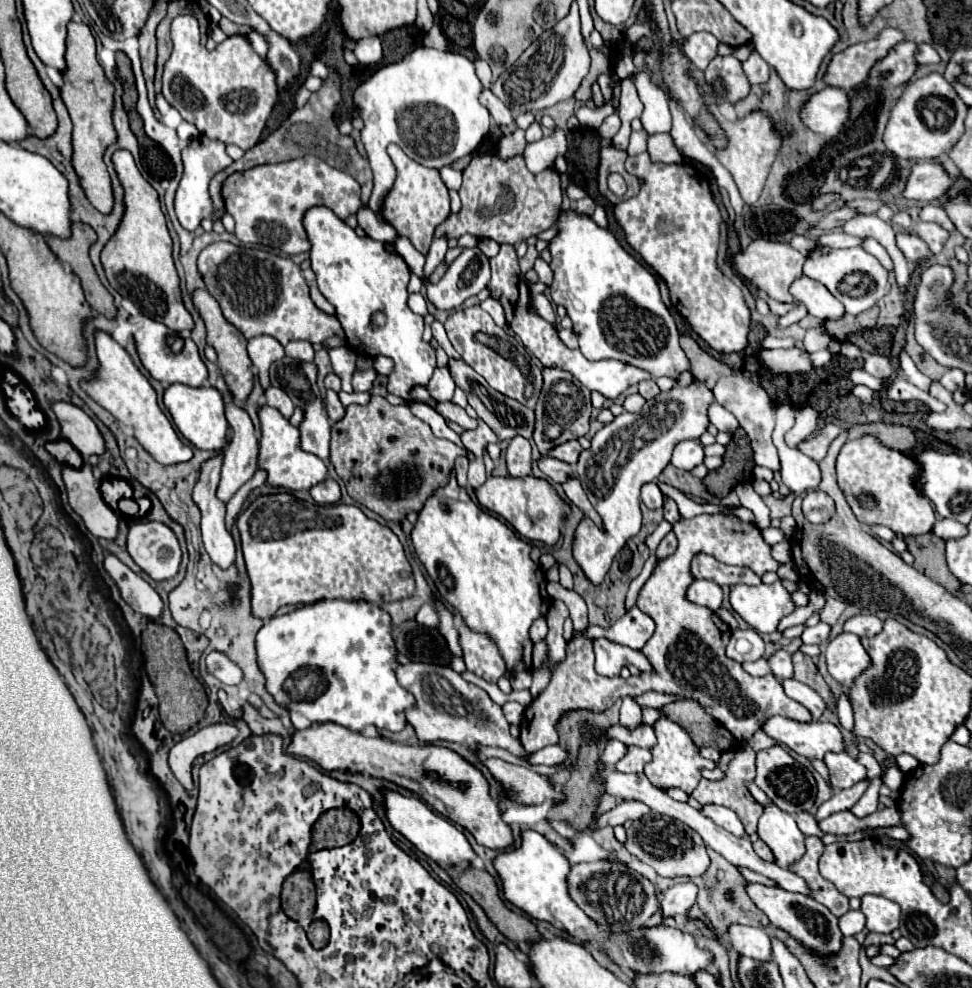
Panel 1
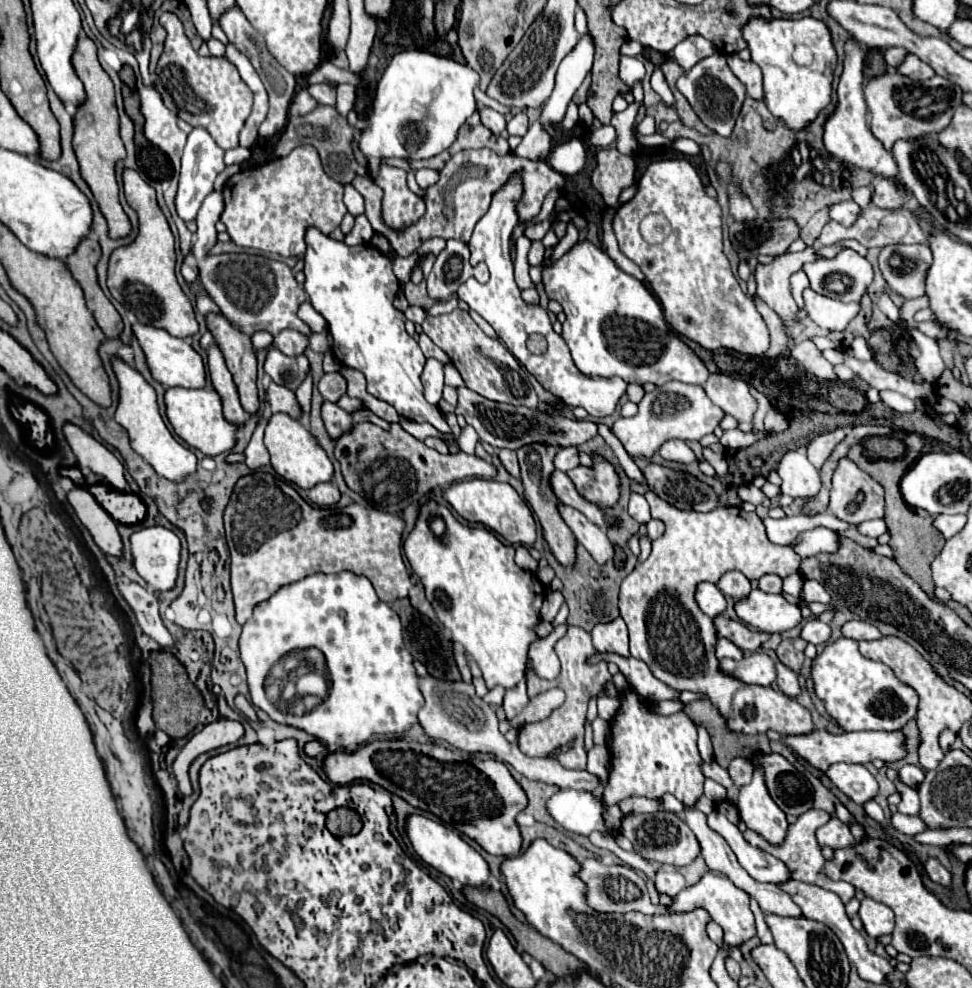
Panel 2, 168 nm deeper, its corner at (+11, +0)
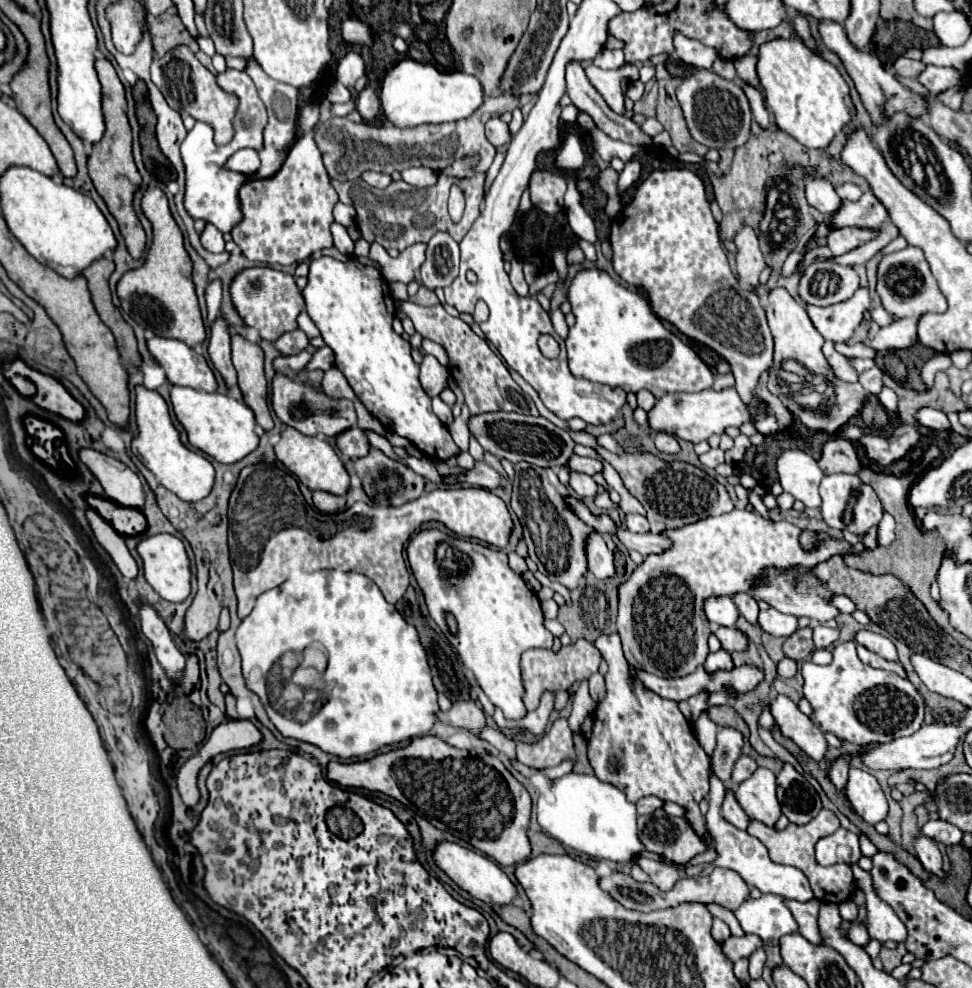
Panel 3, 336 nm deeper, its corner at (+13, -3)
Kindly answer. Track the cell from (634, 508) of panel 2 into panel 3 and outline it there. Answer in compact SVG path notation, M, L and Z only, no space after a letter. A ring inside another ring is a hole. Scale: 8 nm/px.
M626 514L624 522L626 522L628 530L632 530L632 532L648 532L648 520L646 520L646 516Z

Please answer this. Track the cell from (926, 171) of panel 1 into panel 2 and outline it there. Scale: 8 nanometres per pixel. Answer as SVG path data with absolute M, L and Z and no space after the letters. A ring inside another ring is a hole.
M876 179L870 205L880 207L880 209L898 209L898 207L902 207L902 193L898 193L898 189L894 189L894 185L890 185L890 181Z

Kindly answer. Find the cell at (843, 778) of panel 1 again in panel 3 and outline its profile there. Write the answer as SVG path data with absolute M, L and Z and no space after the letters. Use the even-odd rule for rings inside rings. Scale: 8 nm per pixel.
M850 768L848 780L844 786L844 794L854 806L854 810L868 822L876 824L886 818L888 804L880 790L880 784L872 774L860 768Z

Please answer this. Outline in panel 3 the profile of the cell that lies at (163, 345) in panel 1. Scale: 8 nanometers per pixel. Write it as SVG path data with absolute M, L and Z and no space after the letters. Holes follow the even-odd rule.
M152 336L146 344L154 360L164 368L170 384L188 386L204 392L216 390L216 378L206 358L194 352L184 342Z

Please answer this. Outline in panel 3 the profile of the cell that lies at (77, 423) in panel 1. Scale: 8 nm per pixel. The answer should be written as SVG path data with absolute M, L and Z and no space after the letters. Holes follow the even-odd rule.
M82 448L80 460L102 484L106 498L114 500L120 506L130 506L130 508L144 506L140 478L126 464L122 464L120 460L116 460L108 454L102 454L94 448Z

